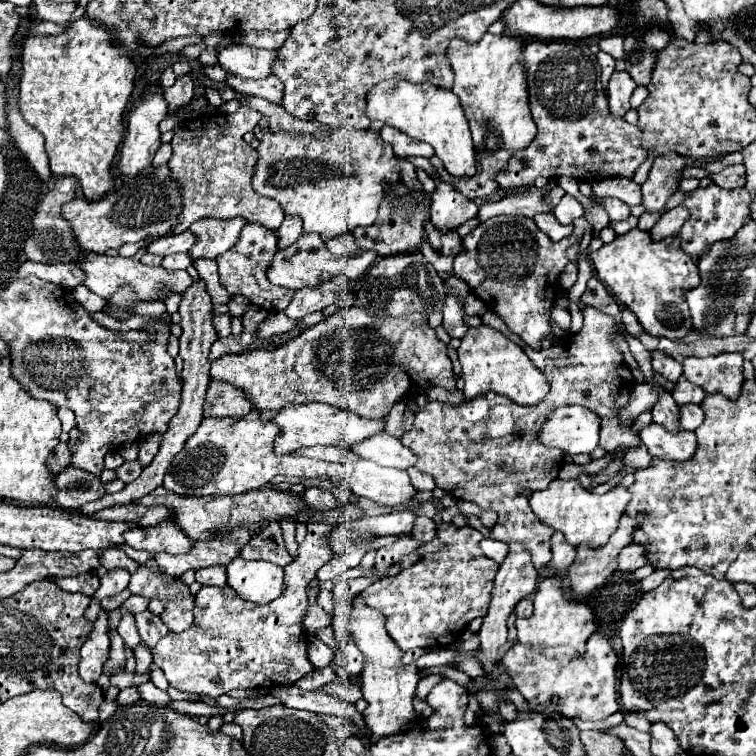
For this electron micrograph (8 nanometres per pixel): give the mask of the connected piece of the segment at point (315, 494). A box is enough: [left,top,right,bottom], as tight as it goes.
[302,488,338,512]

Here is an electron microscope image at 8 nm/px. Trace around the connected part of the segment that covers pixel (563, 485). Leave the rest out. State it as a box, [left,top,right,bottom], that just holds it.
[530,480,630,548]

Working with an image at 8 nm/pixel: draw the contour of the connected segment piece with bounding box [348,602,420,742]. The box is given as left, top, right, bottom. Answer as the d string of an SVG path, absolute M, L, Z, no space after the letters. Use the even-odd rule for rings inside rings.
M354 602L354 610L350 614L350 626L348 626L356 646L366 658L364 670L362 670L362 694L368 702L368 708L364 710L364 722L370 730L370 740L378 742L380 738L404 734L410 724L416 720L414 712L414 690L420 680L416 664L402 664L402 650L396 650L396 644L388 638L388 632L384 630L384 614L368 610L364 602Z

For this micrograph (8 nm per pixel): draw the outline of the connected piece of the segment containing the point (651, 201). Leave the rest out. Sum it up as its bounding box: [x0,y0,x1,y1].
[642,154,686,214]

